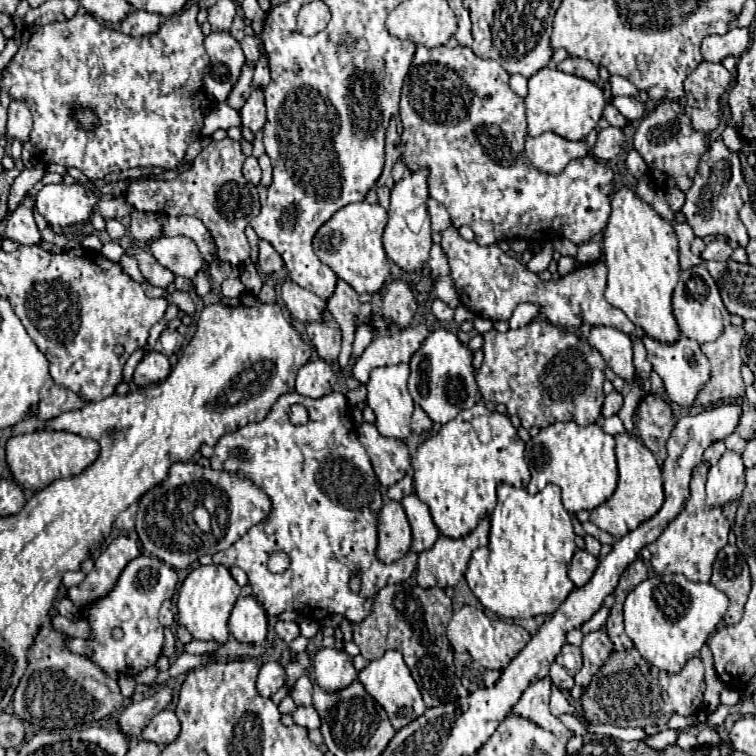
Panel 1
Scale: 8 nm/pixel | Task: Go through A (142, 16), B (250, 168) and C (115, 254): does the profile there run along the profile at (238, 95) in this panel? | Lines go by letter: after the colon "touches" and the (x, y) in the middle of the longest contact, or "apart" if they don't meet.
A: apart
B: apart
C: apart

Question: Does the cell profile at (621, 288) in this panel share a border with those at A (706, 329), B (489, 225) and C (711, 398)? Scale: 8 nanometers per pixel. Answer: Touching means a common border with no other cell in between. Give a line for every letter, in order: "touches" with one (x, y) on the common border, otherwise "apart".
A: touches (671, 305)
B: touches (610, 211)
C: apart

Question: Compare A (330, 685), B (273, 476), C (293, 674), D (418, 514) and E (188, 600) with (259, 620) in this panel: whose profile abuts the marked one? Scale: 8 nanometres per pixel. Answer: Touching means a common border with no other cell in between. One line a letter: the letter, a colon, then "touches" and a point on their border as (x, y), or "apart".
A: apart
B: touches (261, 603)
C: apart
D: apart
E: touches (229, 616)

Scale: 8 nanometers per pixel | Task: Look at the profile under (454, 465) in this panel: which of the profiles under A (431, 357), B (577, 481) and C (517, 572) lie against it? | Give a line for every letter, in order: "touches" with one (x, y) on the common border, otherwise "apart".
A: touches (462, 410)
B: touches (526, 464)
C: touches (496, 492)

